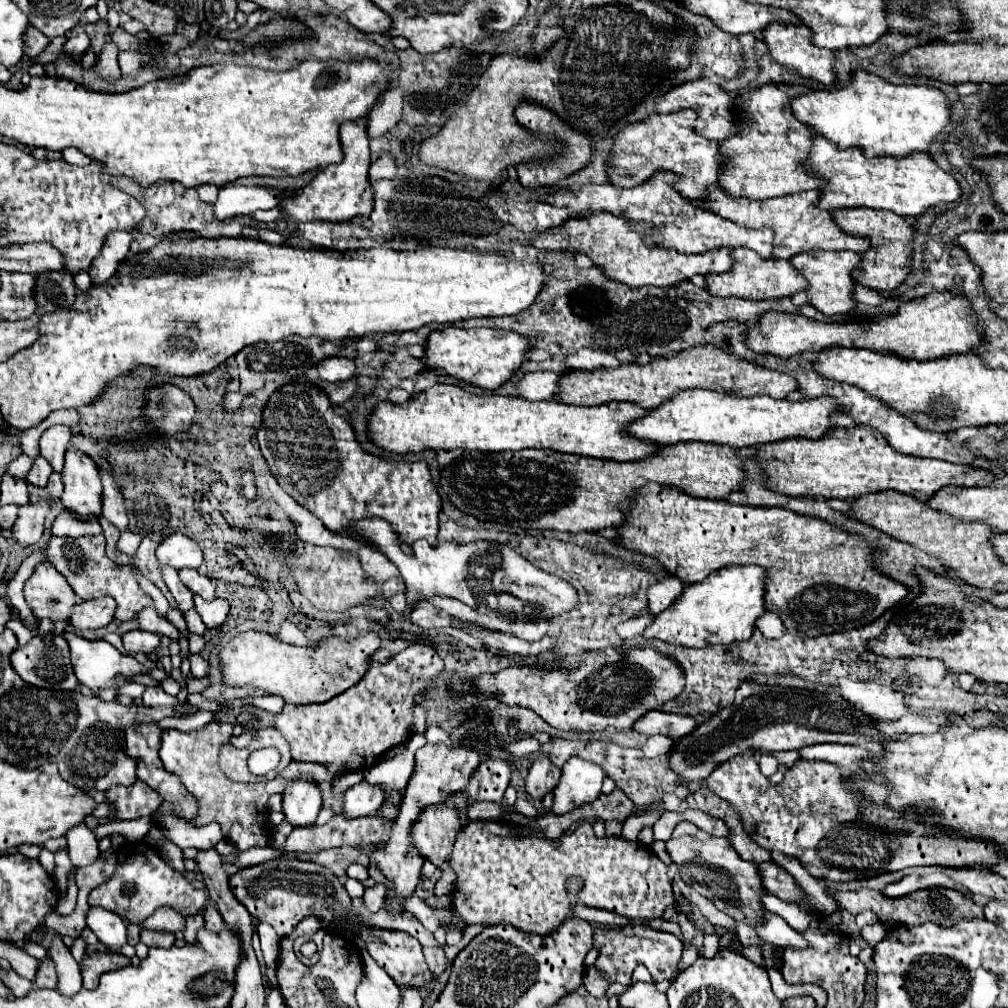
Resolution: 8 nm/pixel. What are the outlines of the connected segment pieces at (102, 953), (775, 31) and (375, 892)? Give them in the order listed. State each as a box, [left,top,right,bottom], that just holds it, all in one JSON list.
[[81,946,131,988],[763,24,837,84],[363,884,387,912]]

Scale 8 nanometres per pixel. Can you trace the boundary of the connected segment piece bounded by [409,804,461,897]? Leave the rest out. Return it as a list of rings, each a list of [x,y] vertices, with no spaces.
[[[437,804],[437,806],[425,808],[419,814],[419,820],[413,822],[411,832],[409,832],[411,844],[419,850],[419,854],[423,854],[425,860],[433,862],[442,871],[442,876],[434,888],[434,895],[438,897],[452,893],[455,888],[456,875],[447,863],[446,857],[449,856],[449,852],[453,848],[453,840],[455,840],[455,834],[459,832],[459,828],[461,828],[459,812],[455,808],[447,808],[447,804]]]

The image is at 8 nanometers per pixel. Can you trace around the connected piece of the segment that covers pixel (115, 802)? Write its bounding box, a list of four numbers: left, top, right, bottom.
[99,780,163,824]

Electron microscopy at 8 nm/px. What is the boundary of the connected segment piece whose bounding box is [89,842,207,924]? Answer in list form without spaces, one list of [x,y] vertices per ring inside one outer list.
[[[135,842],[135,844],[125,844],[117,850],[117,868],[115,874],[91,890],[89,894],[89,904],[91,906],[101,906],[105,910],[111,910],[119,914],[121,918],[127,918],[127,922],[143,922],[149,918],[157,908],[169,906],[181,916],[195,916],[199,914],[205,904],[207,904],[207,892],[201,888],[193,888],[181,872],[173,870],[155,848],[147,846],[145,842]]]

